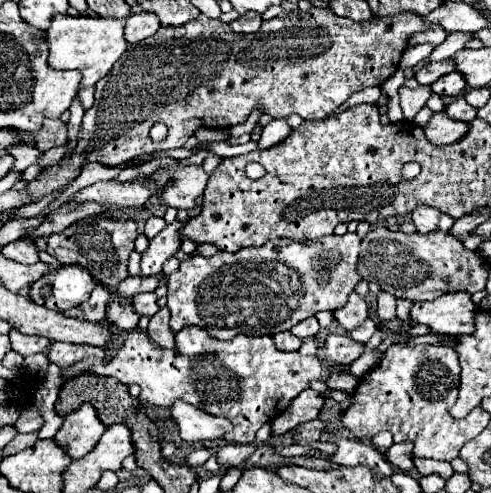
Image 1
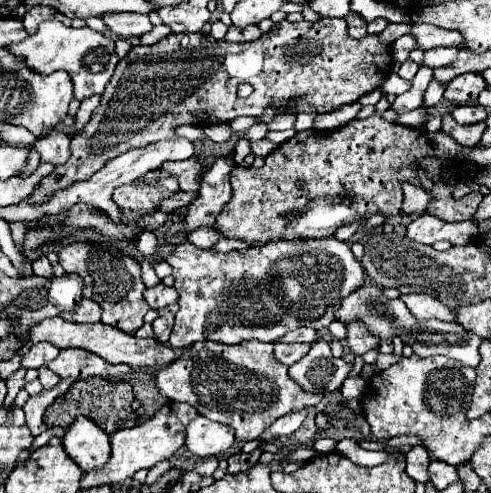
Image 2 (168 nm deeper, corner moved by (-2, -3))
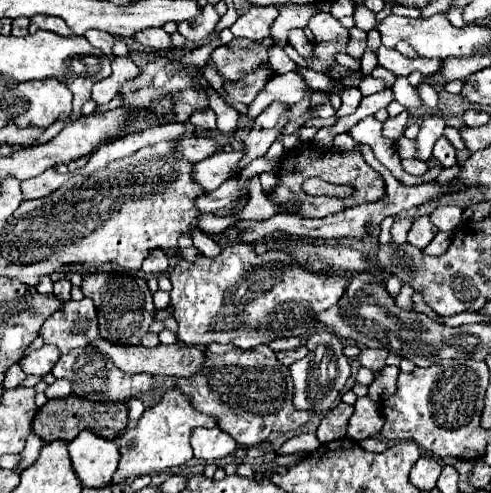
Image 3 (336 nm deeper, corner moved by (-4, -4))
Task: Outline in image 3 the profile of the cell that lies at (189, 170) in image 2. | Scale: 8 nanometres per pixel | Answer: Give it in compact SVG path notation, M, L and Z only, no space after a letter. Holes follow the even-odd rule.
M215 152L209 158L193 164L193 182L197 182L205 192L215 190L221 182L231 177L239 168L241 152Z

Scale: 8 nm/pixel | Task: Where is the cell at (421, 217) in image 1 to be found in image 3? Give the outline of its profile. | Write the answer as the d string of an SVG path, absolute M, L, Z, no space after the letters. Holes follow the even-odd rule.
M419 216L419 218L413 222L407 240L409 240L411 244L415 244L417 248L423 250L423 248L435 238L437 232L439 232L439 230L437 230L437 226L429 220L429 216Z

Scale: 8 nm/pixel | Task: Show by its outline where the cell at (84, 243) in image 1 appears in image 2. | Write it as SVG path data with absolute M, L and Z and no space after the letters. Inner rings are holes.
M73 243L59 253L59 263L67 273L77 273L83 279L83 297L93 299L103 309L101 323L121 329L125 333L135 333L143 325L143 317L149 311L149 305L143 297L145 285L141 281L141 267L135 259L123 255L121 251L111 251L107 247Z

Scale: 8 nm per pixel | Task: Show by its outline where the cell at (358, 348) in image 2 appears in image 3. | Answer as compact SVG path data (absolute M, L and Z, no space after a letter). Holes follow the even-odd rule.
M363 348L359 354L361 366L367 366L371 370L381 370L385 366L385 358L387 352L383 352L383 348Z

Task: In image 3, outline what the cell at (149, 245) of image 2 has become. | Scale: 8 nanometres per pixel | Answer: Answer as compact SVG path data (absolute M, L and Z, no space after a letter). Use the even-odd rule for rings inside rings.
M157 248L143 260L143 268L141 270L147 272L147 274L155 274L157 276L157 274L167 272L167 268L169 268L169 258L161 248Z

